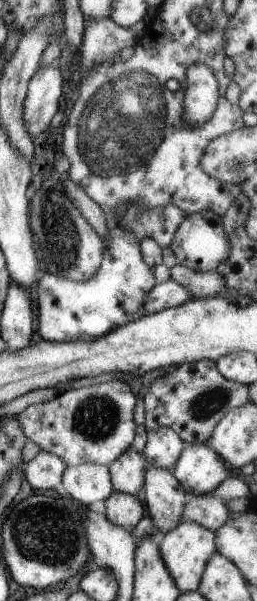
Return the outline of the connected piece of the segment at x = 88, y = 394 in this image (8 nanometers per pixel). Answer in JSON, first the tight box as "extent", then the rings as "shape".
{"extent":[18,380,136,466],"shape":[[[112,380],[56,393],[54,399],[32,404],[18,419],[27,439],[42,450],[56,454],[67,466],[98,464],[109,466],[134,441],[136,396],[127,382]]]}

